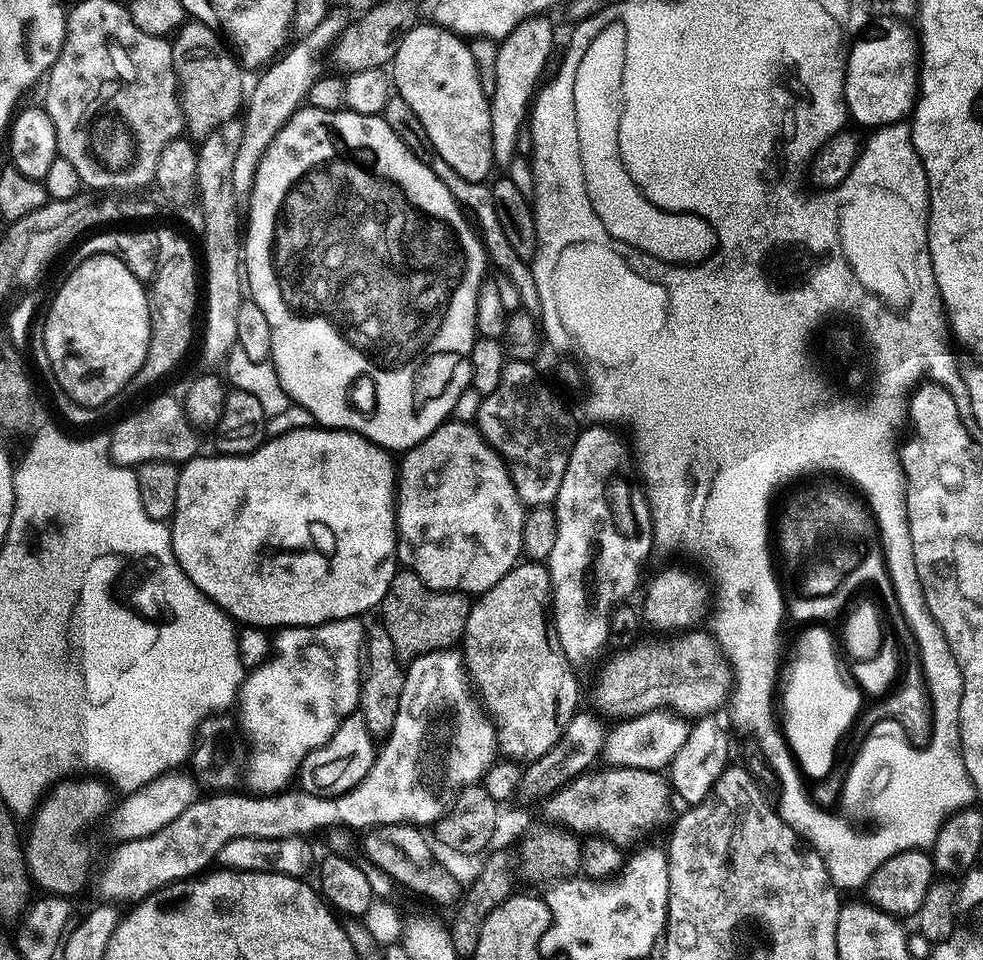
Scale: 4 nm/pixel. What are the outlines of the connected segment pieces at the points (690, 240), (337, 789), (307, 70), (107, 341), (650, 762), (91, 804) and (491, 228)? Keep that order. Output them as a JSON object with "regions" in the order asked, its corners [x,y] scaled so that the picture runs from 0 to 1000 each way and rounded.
{"regions":[[[[639,23],[625,25],[600,38],[596,46],[594,65],[588,71],[588,90],[584,106],[583,125],[586,148],[594,183],[595,201],[599,203],[603,224],[610,230],[619,250],[641,252],[655,267],[678,275],[705,276],[728,264],[732,256],[730,242],[722,240],[706,227],[680,225],[665,219],[651,204],[651,190],[639,175],[633,156],[633,127],[639,115],[637,108],[637,69],[641,50]]],[[[365,740],[357,742],[329,777],[318,779],[311,785],[311,790],[305,795],[304,820],[320,829],[347,829],[364,819],[368,810],[372,810],[376,798],[383,792],[384,782],[385,775],[372,756],[372,748]]],[[[338,15],[331,17],[329,23],[317,34],[305,38],[302,46],[293,55],[289,54],[284,60],[278,61],[263,76],[266,79],[261,81],[257,92],[255,89],[254,99],[250,104],[250,116],[247,118],[248,143],[243,143],[237,169],[237,198],[242,202],[255,201],[260,178],[275,148],[281,143],[283,135],[287,135],[289,128],[312,105],[313,96],[322,83],[321,57],[330,49],[331,53],[346,36],[348,25],[347,22],[342,22],[340,17]]],[[[104,265],[103,267],[93,267],[87,269],[87,273],[76,276],[72,280],[74,283],[65,292],[65,297],[57,304],[57,309],[53,313],[53,318],[48,318],[49,330],[45,333],[45,367],[47,376],[54,382],[55,396],[61,401],[64,407],[75,417],[82,420],[83,423],[90,425],[105,426],[105,421],[109,417],[114,417],[121,410],[125,404],[129,405],[134,399],[136,390],[140,390],[140,385],[144,381],[144,377],[149,377],[149,369],[153,360],[153,323],[151,322],[151,304],[148,297],[140,290],[136,290],[136,285],[132,285],[132,281],[128,281],[128,277],[120,269],[116,269],[112,265]]],[[[672,740],[661,744],[645,746],[641,750],[626,753],[615,764],[611,793],[624,800],[661,801],[674,803],[679,801],[694,779],[700,768],[701,753],[687,743]]],[[[94,810],[84,813],[87,814],[63,815],[54,820],[51,828],[32,851],[33,864],[28,871],[26,867],[23,885],[28,911],[38,926],[45,925],[41,927],[55,933],[73,935],[76,934],[76,929],[82,927],[90,913],[90,883],[79,873],[79,869],[90,857],[102,848],[104,850],[109,847],[112,842],[107,818]]],[[[446,165],[440,166],[438,172],[442,181],[446,181],[446,185],[450,185],[450,190],[459,198],[461,204],[468,209],[469,214],[481,226],[484,224],[488,228],[486,238],[490,243],[495,270],[498,272],[499,278],[502,275],[507,282],[513,283],[514,290],[521,295],[521,300],[525,303],[526,310],[529,311],[528,320],[535,325],[548,326],[547,300],[544,298],[543,285],[538,272],[532,271],[523,260],[523,256],[519,256],[519,252],[515,252],[515,244],[511,240],[511,231],[507,231],[507,223],[503,219],[503,206],[501,205],[499,195],[492,190],[478,190],[474,185],[470,185],[470,181],[466,181],[466,177],[462,177],[462,173],[454,173],[454,169],[450,169]]]]}

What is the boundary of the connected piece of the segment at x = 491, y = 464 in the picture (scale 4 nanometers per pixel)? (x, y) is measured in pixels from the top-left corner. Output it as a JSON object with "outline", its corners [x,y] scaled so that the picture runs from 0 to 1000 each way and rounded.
{"outline":[[[457,435],[448,442],[442,449],[439,449],[432,458],[425,460],[420,467],[414,468],[406,476],[405,479],[405,505],[403,514],[403,573],[402,576],[405,580],[406,586],[410,589],[412,593],[421,598],[425,598],[425,602],[429,602],[429,606],[433,606],[435,610],[446,615],[447,617],[470,617],[473,619],[487,619],[498,615],[498,610],[503,610],[503,606],[507,606],[519,595],[520,592],[524,592],[527,584],[530,582],[533,570],[531,569],[531,548],[533,547],[533,535],[535,532],[535,526],[527,519],[527,510],[523,510],[523,502],[521,496],[517,492],[517,485],[509,474],[502,469],[501,466],[495,463],[492,458],[492,453],[488,450],[487,446],[484,445],[483,441],[472,441],[463,435]]]}

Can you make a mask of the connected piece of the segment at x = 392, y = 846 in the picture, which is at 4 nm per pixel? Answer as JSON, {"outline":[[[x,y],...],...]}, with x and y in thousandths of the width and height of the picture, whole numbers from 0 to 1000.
{"outline":[[[390,858],[390,859],[384,859],[383,863],[377,864],[374,868],[373,871],[374,873],[371,875],[369,875],[368,877],[368,883],[370,881],[371,885],[369,885],[371,888],[371,891],[374,895],[376,895],[377,898],[379,898],[379,900],[386,902],[387,907],[389,907],[390,909],[392,909],[393,911],[395,911],[395,914],[401,918],[402,920],[405,920],[407,922],[407,920],[411,923],[413,923],[415,926],[421,928],[421,929],[425,929],[427,931],[429,931],[431,934],[439,938],[442,941],[444,942],[448,942],[450,944],[458,944],[461,945],[462,943],[465,943],[469,935],[471,934],[471,930],[472,930],[472,923],[469,923],[467,917],[464,915],[463,910],[452,900],[450,900],[443,892],[436,877],[433,875],[432,871],[428,868],[430,867],[426,861],[423,861],[422,859],[416,859],[416,858]]]}

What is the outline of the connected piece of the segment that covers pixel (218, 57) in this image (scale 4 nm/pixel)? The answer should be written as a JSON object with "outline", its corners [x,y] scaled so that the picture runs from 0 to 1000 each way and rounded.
{"outline":[[[190,22],[178,34],[174,47],[188,136],[196,147],[203,148],[245,116],[250,98],[249,76],[237,55],[228,50],[225,36],[213,25]]]}

